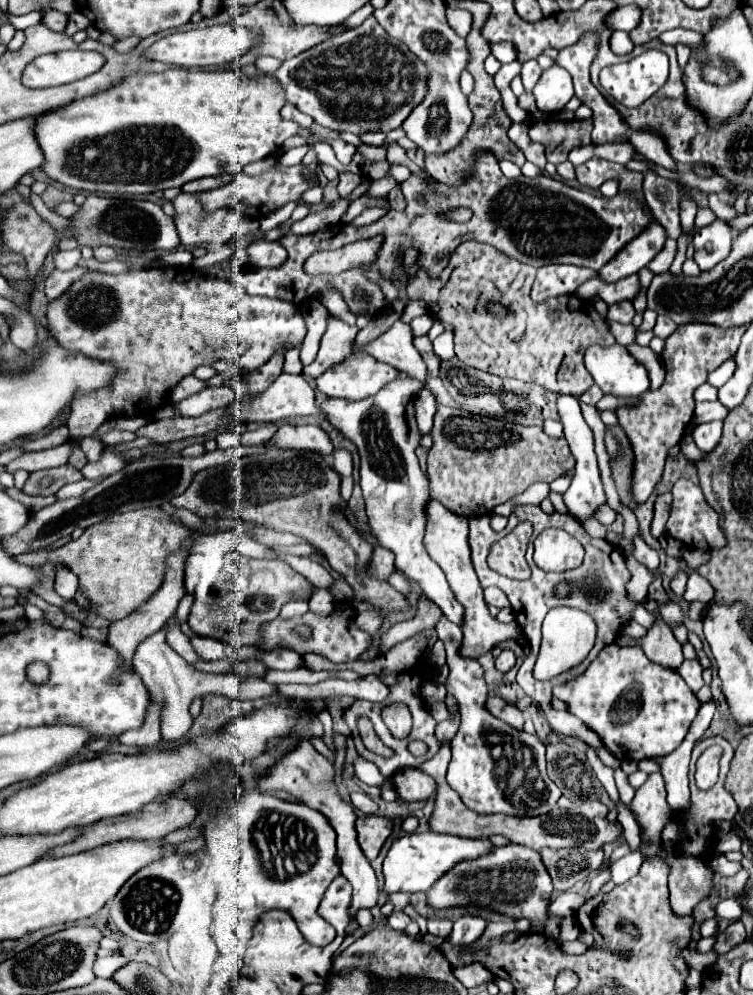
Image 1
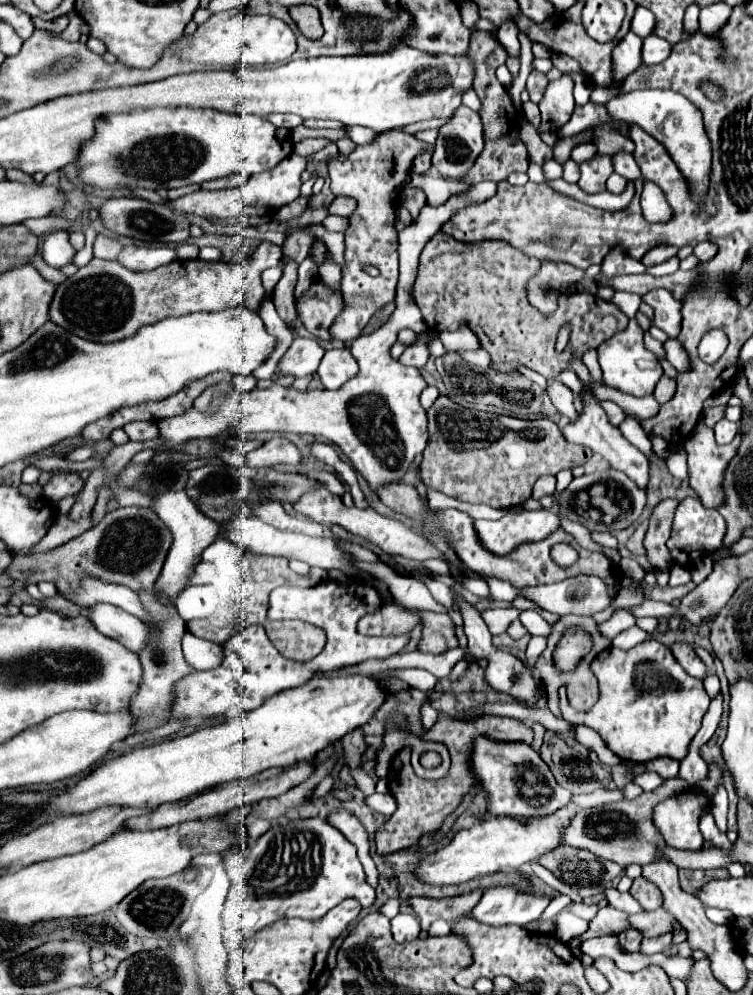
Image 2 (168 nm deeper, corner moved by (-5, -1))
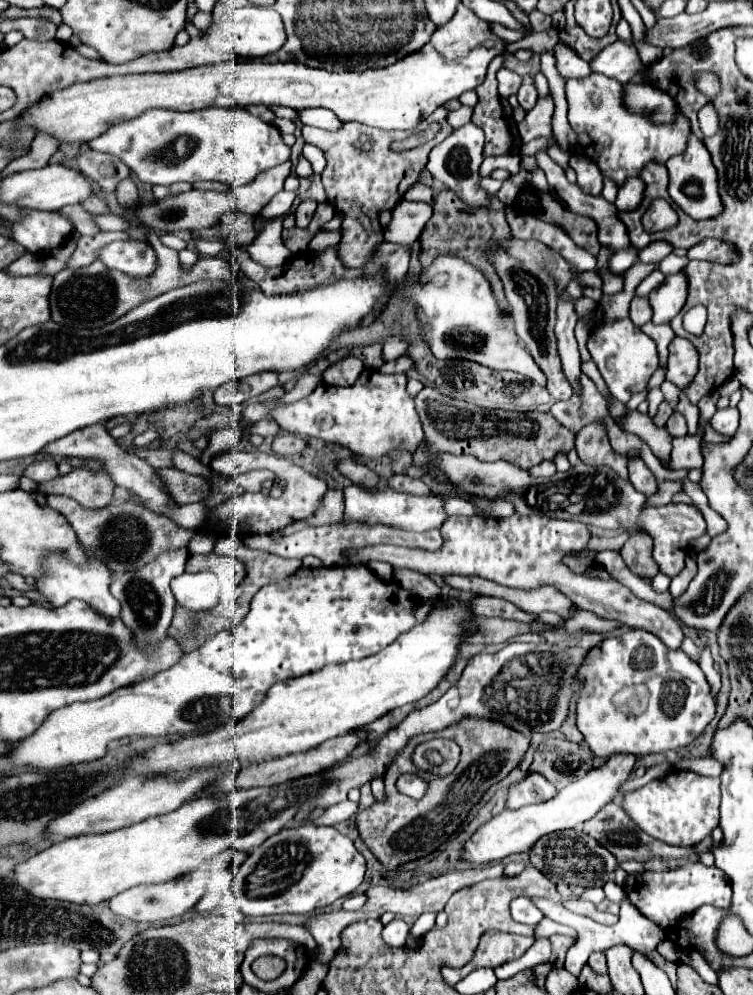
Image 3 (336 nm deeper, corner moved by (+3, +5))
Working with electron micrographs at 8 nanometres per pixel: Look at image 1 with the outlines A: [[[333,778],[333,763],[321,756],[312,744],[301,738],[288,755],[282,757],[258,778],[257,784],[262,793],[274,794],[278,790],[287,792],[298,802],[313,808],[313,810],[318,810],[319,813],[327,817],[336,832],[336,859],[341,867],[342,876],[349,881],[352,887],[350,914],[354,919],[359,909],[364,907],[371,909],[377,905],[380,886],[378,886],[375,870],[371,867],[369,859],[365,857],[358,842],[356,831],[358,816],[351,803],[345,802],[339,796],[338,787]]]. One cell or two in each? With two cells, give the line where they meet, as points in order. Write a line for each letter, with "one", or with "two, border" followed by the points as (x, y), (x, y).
A: one

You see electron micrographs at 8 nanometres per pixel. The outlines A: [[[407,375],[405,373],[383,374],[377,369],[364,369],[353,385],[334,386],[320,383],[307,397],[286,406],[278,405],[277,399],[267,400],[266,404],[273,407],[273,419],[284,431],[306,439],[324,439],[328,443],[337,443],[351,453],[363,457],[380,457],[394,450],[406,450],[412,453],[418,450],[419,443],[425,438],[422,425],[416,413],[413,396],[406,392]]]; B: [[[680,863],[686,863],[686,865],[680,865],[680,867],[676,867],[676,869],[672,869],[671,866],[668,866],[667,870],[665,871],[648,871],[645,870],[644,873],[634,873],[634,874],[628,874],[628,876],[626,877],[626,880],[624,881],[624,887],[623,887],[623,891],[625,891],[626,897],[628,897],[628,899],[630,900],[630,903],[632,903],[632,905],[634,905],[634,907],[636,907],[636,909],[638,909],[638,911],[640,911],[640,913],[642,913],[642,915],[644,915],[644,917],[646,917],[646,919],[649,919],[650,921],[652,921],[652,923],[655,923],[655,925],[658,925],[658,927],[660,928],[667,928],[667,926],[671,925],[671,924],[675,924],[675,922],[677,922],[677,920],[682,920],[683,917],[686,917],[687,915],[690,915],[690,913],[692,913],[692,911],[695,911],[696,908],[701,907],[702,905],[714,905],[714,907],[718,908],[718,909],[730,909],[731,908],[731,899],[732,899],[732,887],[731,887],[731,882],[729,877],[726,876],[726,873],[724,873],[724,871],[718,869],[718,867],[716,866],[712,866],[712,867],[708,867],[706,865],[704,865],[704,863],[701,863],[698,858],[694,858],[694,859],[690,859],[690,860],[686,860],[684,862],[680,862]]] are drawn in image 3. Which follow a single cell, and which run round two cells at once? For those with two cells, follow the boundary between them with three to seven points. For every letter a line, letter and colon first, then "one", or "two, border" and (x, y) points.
A: one
B: one

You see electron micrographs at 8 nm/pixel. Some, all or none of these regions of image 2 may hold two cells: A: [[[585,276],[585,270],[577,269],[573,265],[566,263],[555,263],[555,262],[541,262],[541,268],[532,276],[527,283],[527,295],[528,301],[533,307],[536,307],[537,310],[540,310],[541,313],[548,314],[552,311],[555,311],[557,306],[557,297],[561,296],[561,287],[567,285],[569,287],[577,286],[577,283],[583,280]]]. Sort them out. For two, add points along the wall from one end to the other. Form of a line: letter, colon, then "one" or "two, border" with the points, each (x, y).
A: one

